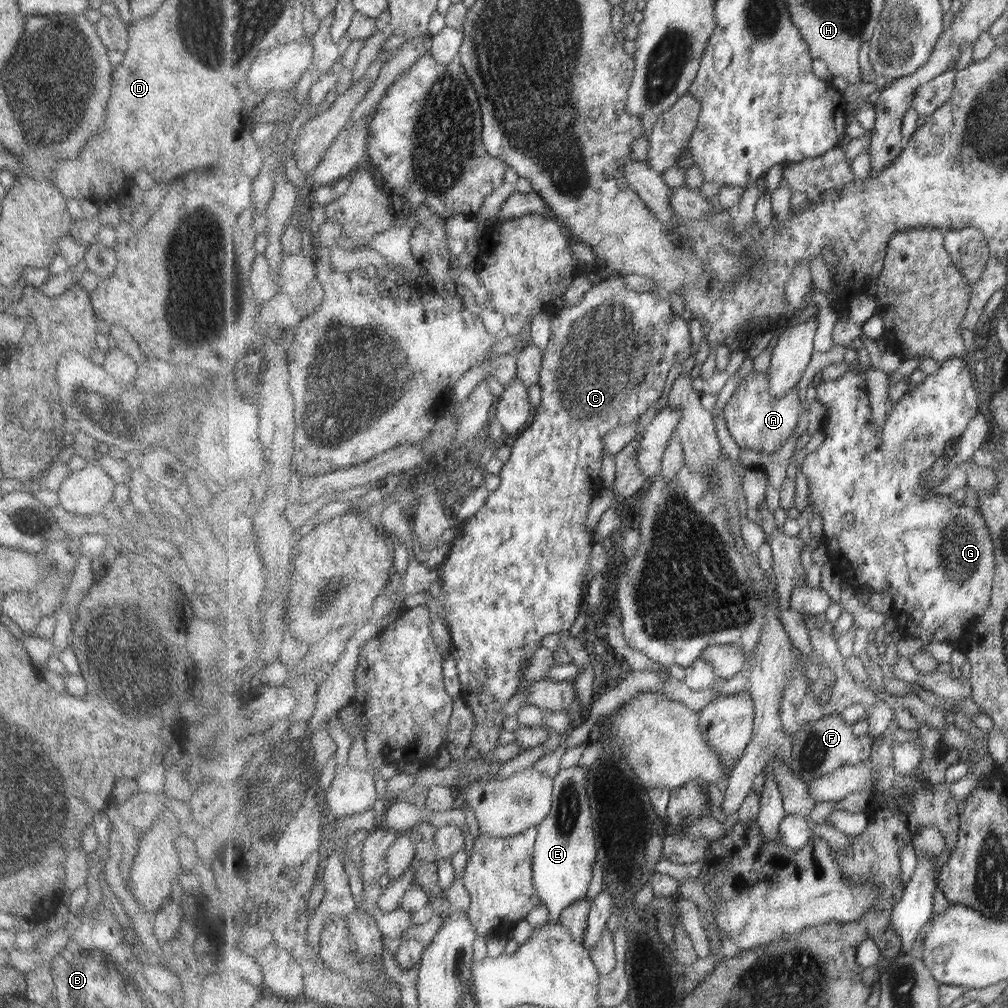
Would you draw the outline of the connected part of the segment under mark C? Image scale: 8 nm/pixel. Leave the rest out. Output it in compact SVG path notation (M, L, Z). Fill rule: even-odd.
M622 276L610 277L610 279L593 286L583 296L579 304L566 305L559 312L554 314L552 325L550 326L551 337L548 346L544 349L544 361L540 372L539 386L541 388L542 401L535 409L530 426L518 435L511 447L511 455L505 463L500 474L500 485L498 489L491 491L485 503L473 512L468 512L466 519L460 524L456 532L454 544L451 546L442 565L438 568L440 572L441 603L449 615L449 628L452 648L449 654L455 657L459 669L459 678L462 681L461 698L466 700L471 712L475 726L471 741L477 749L477 756L491 752L495 746L499 746L499 736L503 730L505 715L499 713L499 708L509 702L523 680L523 664L526 660L533 658L533 654L541 648L543 638L549 634L557 634L563 630L569 630L581 610L584 596L583 589L586 582L586 571L589 566L589 559L592 558L593 533L587 528L587 521L595 497L605 489L602 480L602 464L606 455L604 443L605 435L615 430L622 424L631 424L643 417L643 412L657 405L657 401L663 396L663 390L667 386L669 370L677 363L682 363L691 356L693 352L693 340L691 340L691 330L689 321L684 320L681 315L671 312L671 302L666 298L657 296L651 291L647 293L631 290Z

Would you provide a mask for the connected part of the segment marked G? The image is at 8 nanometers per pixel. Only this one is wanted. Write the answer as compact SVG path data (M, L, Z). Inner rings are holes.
M952 358L946 360L939 372L935 375L928 375L917 386L913 386L907 391L907 394L898 402L892 406L892 410L887 416L885 424L880 430L880 438L876 435L876 420L873 417L873 410L871 408L868 384L866 376L862 372L847 371L841 378L837 378L835 381L822 381L819 380L819 384L816 386L818 394L818 401L823 404L826 410L827 424L825 424L824 431L826 432L826 439L823 446L814 453L808 455L804 460L804 463L799 467L801 472L805 475L806 480L809 482L810 501L813 503L814 512L819 511L823 520L823 537L827 541L827 548L831 550L831 558L839 564L839 568L849 576L853 578L857 584L861 586L867 586L871 590L886 594L889 592L892 596L892 612L895 614L895 624L904 633L909 632L911 637L919 638L920 640L932 642L934 640L934 634L941 627L946 625L946 622L957 614L964 614L964 616L978 616L982 614L988 607L988 604L992 599L993 583L996 578L996 545L993 542L993 535L990 531L989 525L982 515L982 512L977 506L965 506L963 501L955 500L955 498L947 495L932 494L930 491L931 483L928 480L929 470L932 466L944 456L947 446L949 446L956 438L960 438L964 434L965 429L969 426L973 417L977 416L984 410L981 405L981 395L979 389L976 387L976 377L974 369L966 360L962 358ZM847 514L853 515L852 525L850 528L843 526L843 518ZM919 608L923 612L923 617L919 623L911 622L910 614Z

